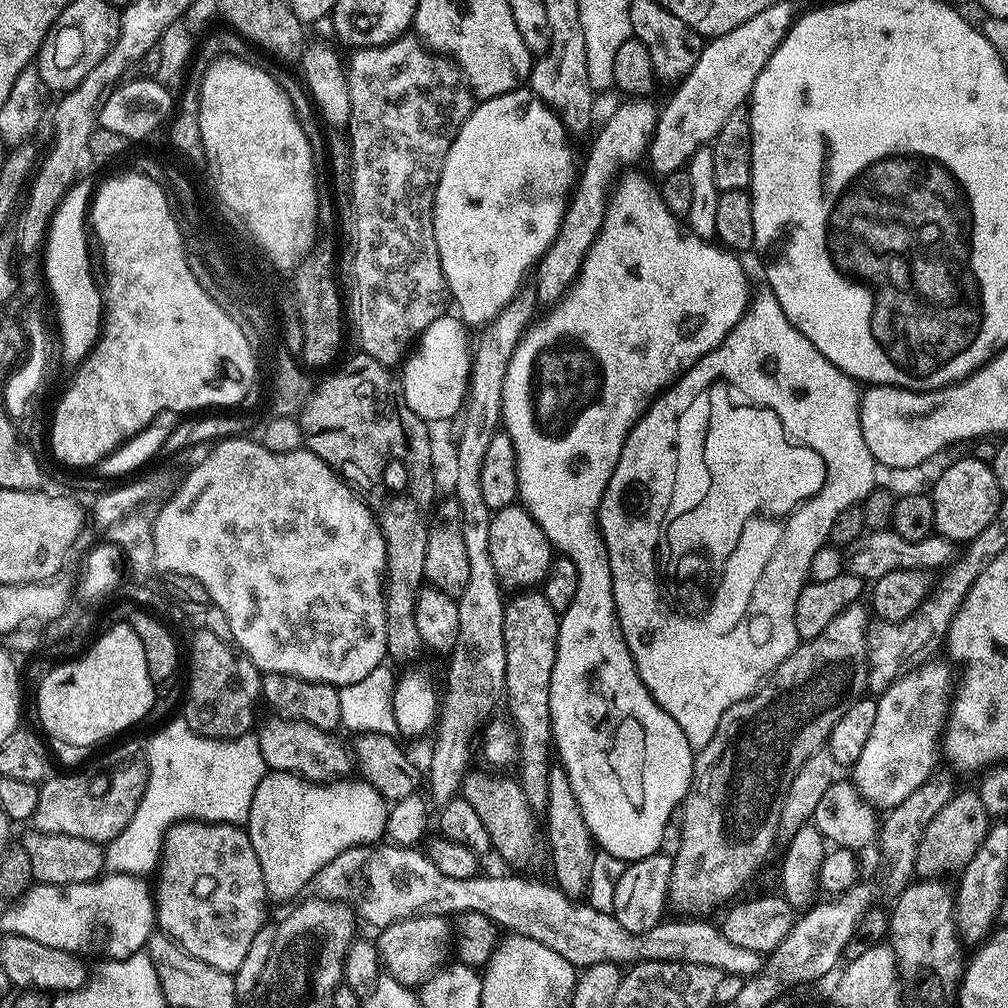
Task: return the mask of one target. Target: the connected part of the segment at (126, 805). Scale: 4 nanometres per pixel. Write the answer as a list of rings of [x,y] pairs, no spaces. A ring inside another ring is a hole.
[[[116,748],[105,760],[96,764],[96,777],[84,792],[84,780],[80,776],[53,774],[39,785],[38,806],[30,821],[31,827],[46,834],[70,834],[74,838],[86,838],[95,844],[107,845],[134,818],[138,802],[148,781],[148,761],[145,753],[136,748]]]

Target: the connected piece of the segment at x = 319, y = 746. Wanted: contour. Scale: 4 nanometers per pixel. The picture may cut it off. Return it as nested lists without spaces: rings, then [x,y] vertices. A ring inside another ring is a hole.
[[[271,718],[259,725],[258,735],[262,758],[273,772],[293,772],[313,782],[340,782],[343,776],[354,772],[354,756],[335,740],[332,732],[318,730],[300,720]]]

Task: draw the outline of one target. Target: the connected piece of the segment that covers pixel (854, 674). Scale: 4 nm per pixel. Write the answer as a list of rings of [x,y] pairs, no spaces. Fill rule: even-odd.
[[[857,602],[846,606],[818,638],[810,638],[797,644],[796,649],[782,661],[779,666],[772,671],[771,676],[752,693],[748,699],[730,706],[726,714],[718,722],[718,730],[714,730],[714,738],[706,747],[699,749],[695,753],[692,766],[692,781],[688,787],[688,792],[684,795],[682,811],[679,813],[680,825],[682,826],[682,846],[678,846],[678,854],[672,857],[672,873],[670,874],[670,886],[668,887],[668,898],[673,905],[681,904],[684,908],[708,908],[714,904],[722,904],[731,896],[742,891],[748,879],[755,874],[756,870],[763,864],[768,856],[768,851],[772,848],[772,843],[777,843],[780,830],[780,819],[782,818],[782,802],[786,798],[786,790],[790,790],[790,782],[794,782],[794,774],[802,767],[802,762],[810,758],[810,754],[817,752],[819,748],[825,747],[828,743],[830,730],[834,730],[834,722],[850,710],[850,706],[855,700],[861,699],[865,695],[868,686],[868,635],[870,633],[870,612],[867,607],[863,608],[863,603]]]

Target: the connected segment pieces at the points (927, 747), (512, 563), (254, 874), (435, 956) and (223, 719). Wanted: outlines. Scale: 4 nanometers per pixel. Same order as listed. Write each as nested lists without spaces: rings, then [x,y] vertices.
[[[933,658],[925,663],[919,664],[916,668],[911,668],[906,674],[902,674],[891,684],[885,692],[879,693],[876,700],[876,713],[874,714],[874,726],[870,730],[870,739],[866,741],[866,747],[862,749],[862,758],[858,758],[858,762],[854,766],[854,783],[869,801],[872,801],[879,809],[887,810],[893,808],[898,802],[902,802],[906,798],[910,798],[910,794],[914,794],[914,790],[918,790],[918,786],[922,786],[922,782],[926,782],[926,778],[932,775],[938,767],[936,761],[936,751],[941,751],[942,741],[946,736],[946,729],[949,726],[950,705],[953,703],[954,682],[952,686],[952,672],[946,665],[940,661],[940,658]]]
[[[514,503],[493,511],[492,521],[490,522],[490,559],[494,561],[494,570],[505,589],[528,590],[533,586],[539,585],[544,579],[553,555],[552,543],[546,538],[546,534],[542,534],[542,526],[538,526],[538,522],[534,522],[534,518],[528,513],[527,508],[519,503]]]
[[[239,824],[173,825],[158,876],[163,887],[156,907],[159,931],[182,946],[186,954],[194,954],[194,958],[202,958],[223,972],[236,973],[250,951],[254,934],[266,923],[264,915],[270,905],[262,866],[247,831]]]
[[[412,916],[409,920],[394,922],[379,933],[379,955],[390,967],[391,975],[399,984],[415,989],[445,967],[448,951],[454,948],[454,928],[447,916]]]
[[[200,630],[192,640],[192,657],[187,657],[188,697],[184,700],[182,718],[191,732],[211,740],[236,740],[257,727],[256,700],[261,699],[262,673],[252,661],[231,643]]]

